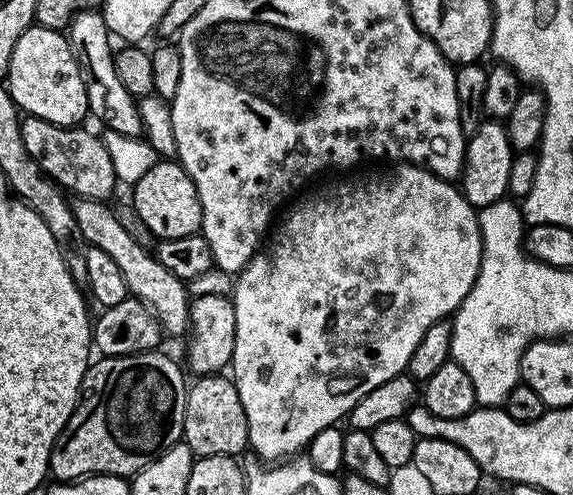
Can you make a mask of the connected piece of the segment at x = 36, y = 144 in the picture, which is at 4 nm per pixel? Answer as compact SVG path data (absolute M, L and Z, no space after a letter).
M28 115L21 117L21 134L35 163L39 163L41 170L62 190L68 191L74 198L86 197L92 201L108 202L114 196L113 188L118 188L119 182L115 167L111 165L111 155L107 155L107 147L98 134L96 137L88 133L85 127L56 125L47 123L47 119Z

